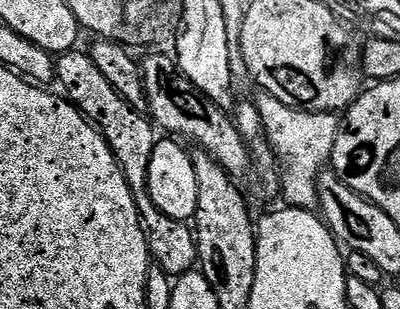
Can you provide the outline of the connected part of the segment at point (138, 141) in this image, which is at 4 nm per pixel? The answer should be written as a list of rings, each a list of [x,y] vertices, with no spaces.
[[[72,50],[64,52],[55,61],[55,78],[61,85],[62,91],[65,93],[66,99],[76,105],[80,112],[95,125],[95,129],[99,131],[105,138],[105,142],[113,150],[113,154],[117,158],[117,162],[123,168],[125,178],[131,187],[131,193],[135,196],[135,205],[139,207],[139,219],[143,221],[143,227],[147,229],[147,246],[151,249],[152,261],[158,267],[167,271],[167,275],[172,278],[184,276],[187,272],[196,271],[197,265],[200,263],[199,244],[196,240],[196,233],[193,231],[190,223],[182,220],[174,220],[165,214],[161,214],[161,210],[157,210],[157,206],[153,206],[151,195],[147,189],[147,179],[149,178],[149,158],[153,158],[153,150],[157,143],[157,128],[154,123],[144,113],[138,112],[125,100],[125,98],[113,88],[113,85],[103,74],[100,67],[97,66],[93,58],[86,51]]]

